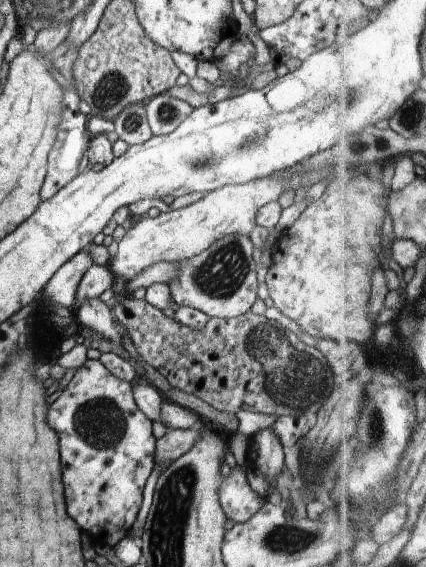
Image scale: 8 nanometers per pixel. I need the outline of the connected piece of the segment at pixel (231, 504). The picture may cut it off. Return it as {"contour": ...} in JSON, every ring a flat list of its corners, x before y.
{"contour":[[234,465,220,487,220,503,228,520,242,523,254,517,262,505,263,497,254,492,246,480,245,467]]}

